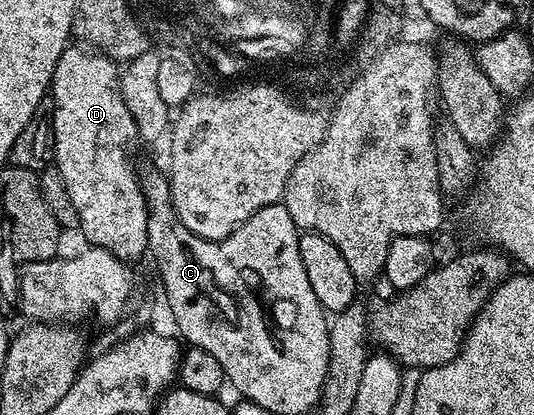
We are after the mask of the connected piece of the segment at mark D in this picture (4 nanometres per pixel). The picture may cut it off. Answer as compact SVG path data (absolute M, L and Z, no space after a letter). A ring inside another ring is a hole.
M69 46L58 58L58 66L52 75L50 99L52 101L52 129L54 130L54 167L66 182L66 194L74 202L80 219L79 231L89 245L101 248L118 259L133 262L148 252L148 207L144 201L141 177L136 177L128 151L138 140L134 118L123 102L120 89L121 69L117 61L91 46Z

